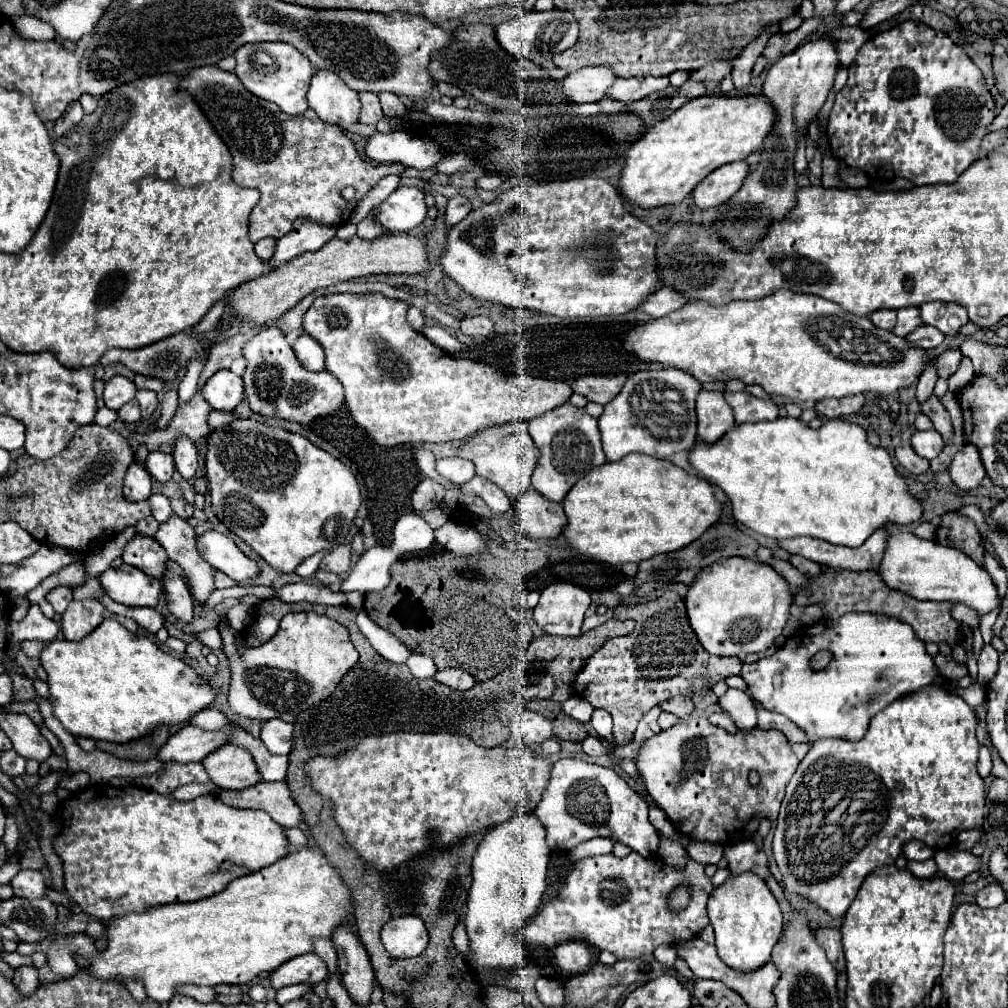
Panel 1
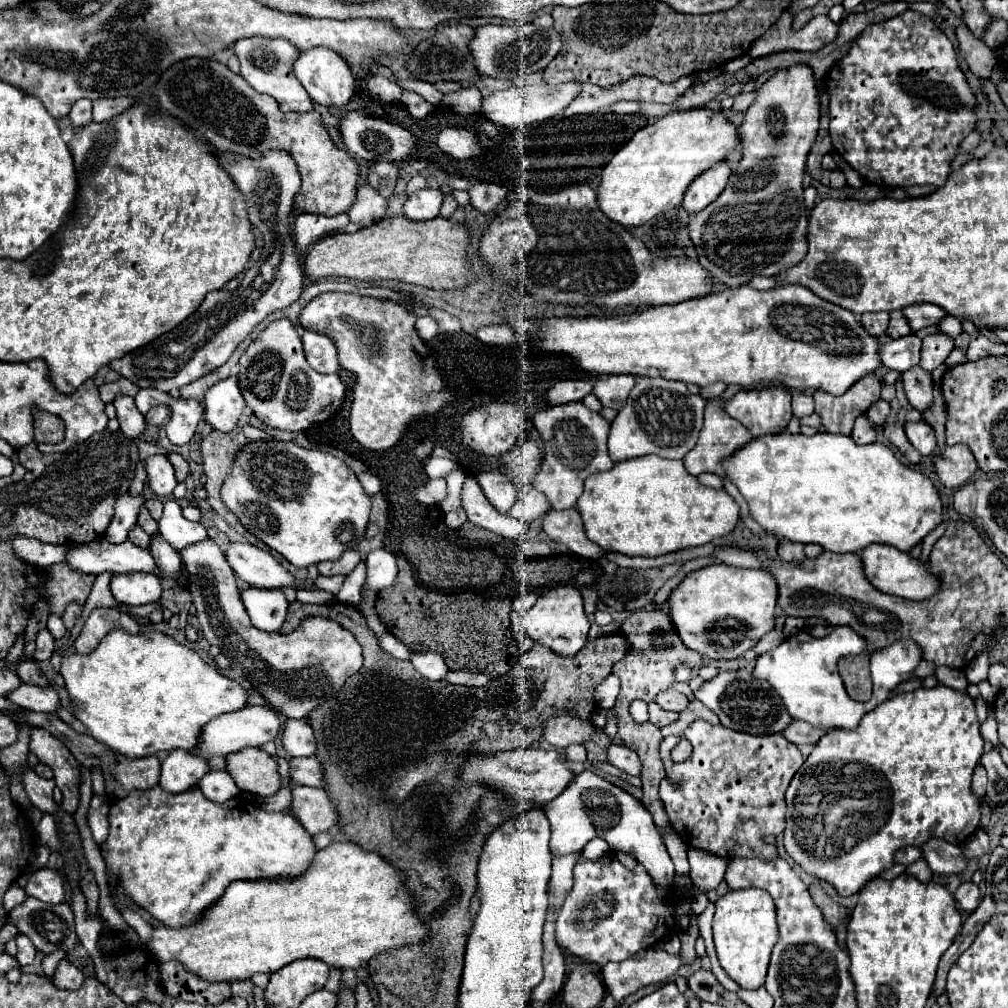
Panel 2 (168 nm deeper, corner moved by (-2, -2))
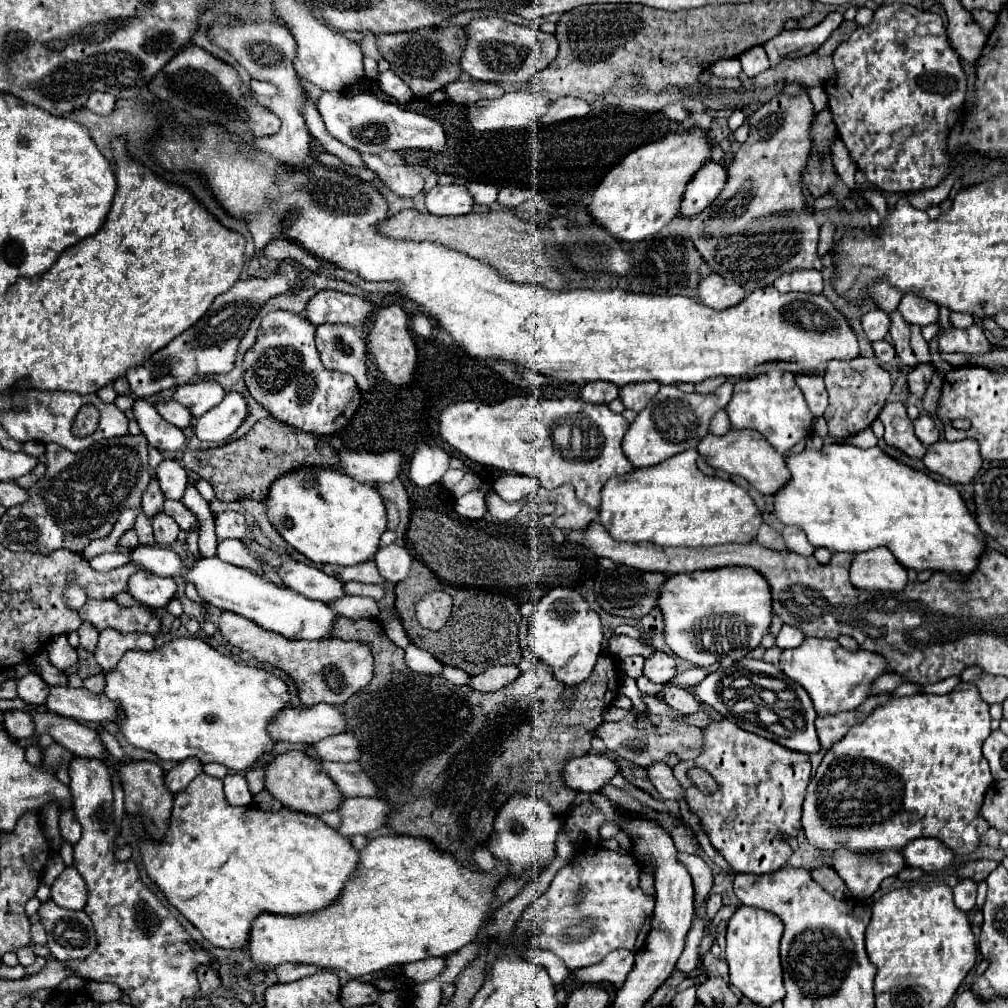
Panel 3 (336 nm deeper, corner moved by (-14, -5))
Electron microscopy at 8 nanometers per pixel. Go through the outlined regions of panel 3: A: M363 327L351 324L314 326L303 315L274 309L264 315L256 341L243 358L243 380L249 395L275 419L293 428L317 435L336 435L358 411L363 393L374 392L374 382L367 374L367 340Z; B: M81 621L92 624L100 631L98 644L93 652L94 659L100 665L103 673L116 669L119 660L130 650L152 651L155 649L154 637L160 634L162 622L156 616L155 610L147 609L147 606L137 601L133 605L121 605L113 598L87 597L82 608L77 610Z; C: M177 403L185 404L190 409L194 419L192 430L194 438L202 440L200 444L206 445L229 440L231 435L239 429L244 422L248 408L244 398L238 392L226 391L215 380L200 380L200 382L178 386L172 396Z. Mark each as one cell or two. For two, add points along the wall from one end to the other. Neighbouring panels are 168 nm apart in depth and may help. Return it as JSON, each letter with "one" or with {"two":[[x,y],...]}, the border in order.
{"A":{"two":[[316,326],[314,343],[321,363],[327,369],[349,373],[362,393]]},"B":{"two":[[100,631],[105,627],[109,627],[124,633],[141,631],[153,637]]},"C":{"two":[[227,391],[218,403],[194,420]]}}

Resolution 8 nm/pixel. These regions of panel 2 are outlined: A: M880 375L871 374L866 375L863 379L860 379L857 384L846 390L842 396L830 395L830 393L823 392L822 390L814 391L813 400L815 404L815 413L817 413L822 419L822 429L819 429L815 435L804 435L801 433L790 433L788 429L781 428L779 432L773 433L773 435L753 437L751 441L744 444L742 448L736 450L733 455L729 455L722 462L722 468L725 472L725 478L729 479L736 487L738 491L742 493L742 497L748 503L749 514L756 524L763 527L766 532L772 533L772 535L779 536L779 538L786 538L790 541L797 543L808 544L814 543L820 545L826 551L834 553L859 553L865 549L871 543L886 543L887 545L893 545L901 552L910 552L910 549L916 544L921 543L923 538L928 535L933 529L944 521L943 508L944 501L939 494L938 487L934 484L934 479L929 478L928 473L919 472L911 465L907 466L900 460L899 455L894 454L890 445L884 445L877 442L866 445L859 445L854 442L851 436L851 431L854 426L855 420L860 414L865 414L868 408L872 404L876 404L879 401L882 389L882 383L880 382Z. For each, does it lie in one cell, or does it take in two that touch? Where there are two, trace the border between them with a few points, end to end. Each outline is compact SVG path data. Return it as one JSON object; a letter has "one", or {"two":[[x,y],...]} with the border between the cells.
{"A":{"two":[[821,429],[836,433],[850,436]]}}

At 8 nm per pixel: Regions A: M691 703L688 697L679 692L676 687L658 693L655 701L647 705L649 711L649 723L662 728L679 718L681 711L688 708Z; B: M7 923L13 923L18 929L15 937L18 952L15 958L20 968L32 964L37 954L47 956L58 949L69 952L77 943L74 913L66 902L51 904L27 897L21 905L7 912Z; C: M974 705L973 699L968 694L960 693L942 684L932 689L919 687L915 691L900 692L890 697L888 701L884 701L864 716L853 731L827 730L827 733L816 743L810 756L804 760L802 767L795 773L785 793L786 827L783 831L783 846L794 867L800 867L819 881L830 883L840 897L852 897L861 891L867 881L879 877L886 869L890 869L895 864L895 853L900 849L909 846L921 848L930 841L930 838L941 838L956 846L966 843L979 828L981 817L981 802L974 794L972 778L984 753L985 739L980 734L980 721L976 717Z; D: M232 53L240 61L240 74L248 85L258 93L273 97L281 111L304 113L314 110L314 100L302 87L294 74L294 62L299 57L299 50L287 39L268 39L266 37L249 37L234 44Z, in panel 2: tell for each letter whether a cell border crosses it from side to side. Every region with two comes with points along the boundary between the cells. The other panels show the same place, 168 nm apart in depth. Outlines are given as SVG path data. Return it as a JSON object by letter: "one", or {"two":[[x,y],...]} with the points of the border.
{"A":{"two":[[654,702],[666,710],[679,713]]},"B":{"two":[[18,935],[23,934],[38,953]]},"C":"one","D":"one"}

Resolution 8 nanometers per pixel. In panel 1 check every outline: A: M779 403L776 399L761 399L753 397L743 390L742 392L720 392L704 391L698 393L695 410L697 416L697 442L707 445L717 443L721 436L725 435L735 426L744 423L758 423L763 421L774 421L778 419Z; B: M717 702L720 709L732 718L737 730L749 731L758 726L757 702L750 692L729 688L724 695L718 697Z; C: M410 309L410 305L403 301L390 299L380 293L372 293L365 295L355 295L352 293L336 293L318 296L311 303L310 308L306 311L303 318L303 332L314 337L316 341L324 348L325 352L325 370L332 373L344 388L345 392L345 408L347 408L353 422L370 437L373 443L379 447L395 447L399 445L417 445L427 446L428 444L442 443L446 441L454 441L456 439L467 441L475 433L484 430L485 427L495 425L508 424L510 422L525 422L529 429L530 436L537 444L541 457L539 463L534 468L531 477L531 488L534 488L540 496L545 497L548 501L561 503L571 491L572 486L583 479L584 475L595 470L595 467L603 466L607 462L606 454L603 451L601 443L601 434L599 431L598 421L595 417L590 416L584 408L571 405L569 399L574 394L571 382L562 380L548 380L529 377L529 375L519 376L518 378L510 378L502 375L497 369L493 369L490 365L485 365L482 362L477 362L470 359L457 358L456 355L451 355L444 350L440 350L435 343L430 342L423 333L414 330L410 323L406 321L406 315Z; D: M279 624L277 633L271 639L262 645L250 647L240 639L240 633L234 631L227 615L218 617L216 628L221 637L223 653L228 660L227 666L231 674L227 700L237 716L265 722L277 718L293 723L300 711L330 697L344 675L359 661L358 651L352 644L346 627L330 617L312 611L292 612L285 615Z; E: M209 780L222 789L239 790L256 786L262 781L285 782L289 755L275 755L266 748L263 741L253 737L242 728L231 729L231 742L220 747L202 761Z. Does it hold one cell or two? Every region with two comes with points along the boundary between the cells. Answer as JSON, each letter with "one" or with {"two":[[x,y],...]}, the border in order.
{"A":{"two":[[723,393],[725,400],[732,409],[737,425]]},"B":"one","C":{"two":[[568,402],[563,402],[531,418],[526,423]]},"D":"one","E":{"two":[[230,742],[242,746],[251,755],[257,771],[263,780]]}}

